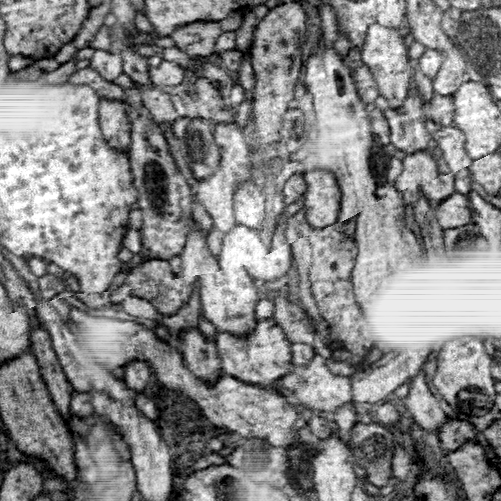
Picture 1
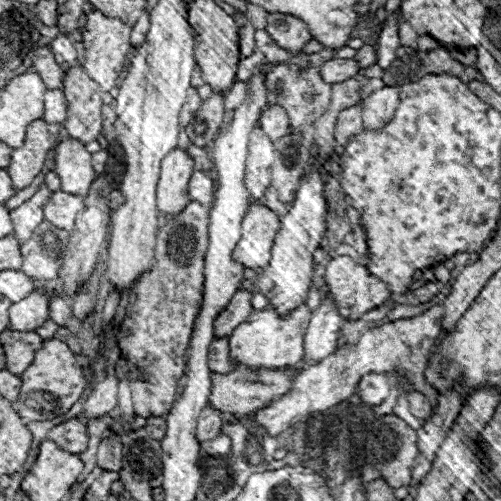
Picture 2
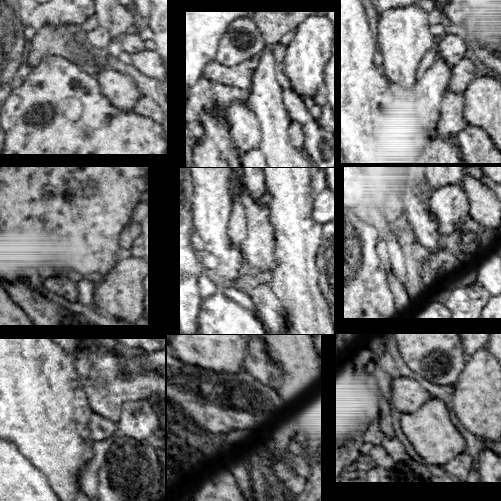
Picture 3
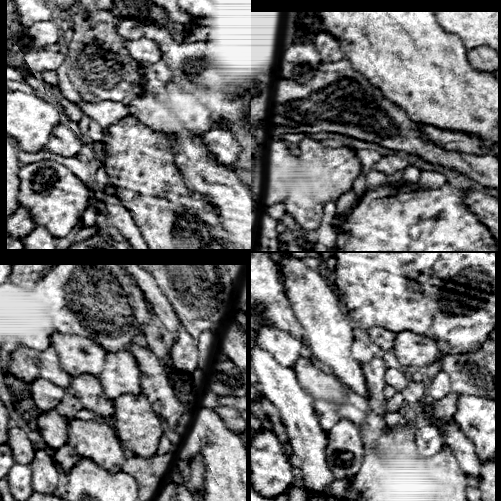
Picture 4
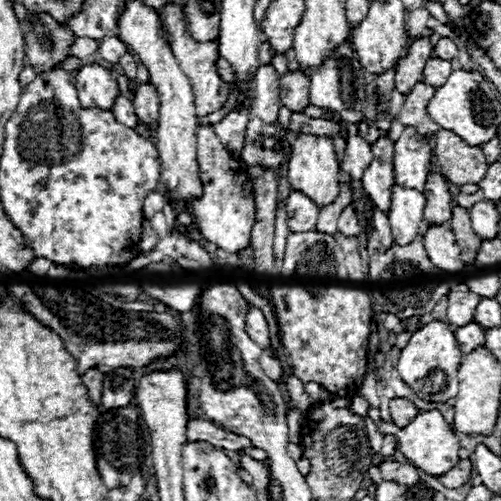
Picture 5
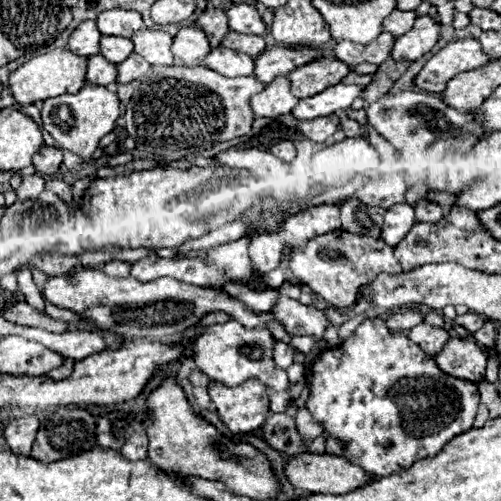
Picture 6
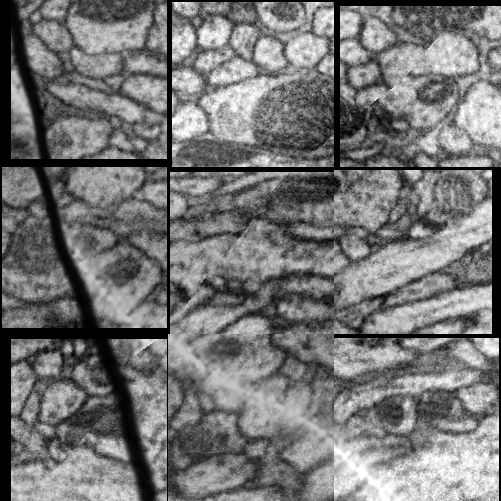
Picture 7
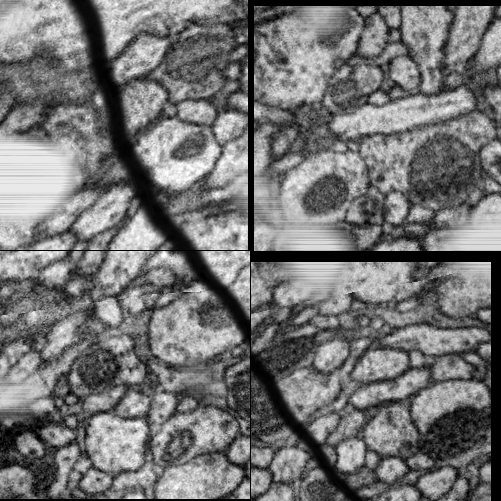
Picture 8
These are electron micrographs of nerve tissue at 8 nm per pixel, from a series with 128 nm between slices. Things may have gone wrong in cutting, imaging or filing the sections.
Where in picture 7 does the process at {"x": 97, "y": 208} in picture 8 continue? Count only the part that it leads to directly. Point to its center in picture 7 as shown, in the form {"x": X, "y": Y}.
{"x": 389, "y": 323}

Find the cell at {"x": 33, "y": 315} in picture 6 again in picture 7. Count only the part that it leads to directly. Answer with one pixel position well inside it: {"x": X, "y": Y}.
{"x": 423, "y": 288}

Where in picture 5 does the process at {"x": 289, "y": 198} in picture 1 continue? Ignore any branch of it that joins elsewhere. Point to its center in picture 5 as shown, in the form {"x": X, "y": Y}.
{"x": 303, "y": 215}

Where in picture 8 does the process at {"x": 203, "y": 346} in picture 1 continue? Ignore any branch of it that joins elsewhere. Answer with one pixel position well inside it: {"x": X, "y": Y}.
{"x": 228, "y": 126}

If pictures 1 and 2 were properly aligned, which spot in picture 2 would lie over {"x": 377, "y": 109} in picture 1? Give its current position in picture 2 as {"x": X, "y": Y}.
{"x": 113, "y": 105}

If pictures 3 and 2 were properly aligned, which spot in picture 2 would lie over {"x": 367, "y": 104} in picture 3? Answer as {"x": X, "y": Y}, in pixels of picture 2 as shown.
{"x": 148, "y": 97}

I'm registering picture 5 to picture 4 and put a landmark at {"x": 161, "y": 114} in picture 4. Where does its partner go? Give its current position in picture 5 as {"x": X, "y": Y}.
{"x": 306, "y": 387}

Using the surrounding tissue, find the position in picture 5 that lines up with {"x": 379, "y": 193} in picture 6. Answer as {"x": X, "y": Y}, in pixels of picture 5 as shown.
{"x": 269, "y": 117}

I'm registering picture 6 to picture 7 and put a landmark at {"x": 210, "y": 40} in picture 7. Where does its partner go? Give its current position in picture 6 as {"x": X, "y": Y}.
{"x": 257, "y": 33}

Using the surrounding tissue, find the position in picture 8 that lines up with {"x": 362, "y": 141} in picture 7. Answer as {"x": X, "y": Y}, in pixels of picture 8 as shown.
{"x": 222, "y": 374}

